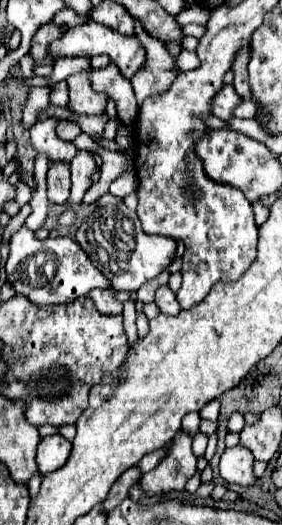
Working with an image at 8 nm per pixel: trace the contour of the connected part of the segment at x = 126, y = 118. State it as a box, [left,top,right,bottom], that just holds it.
[88,63,138,125]

